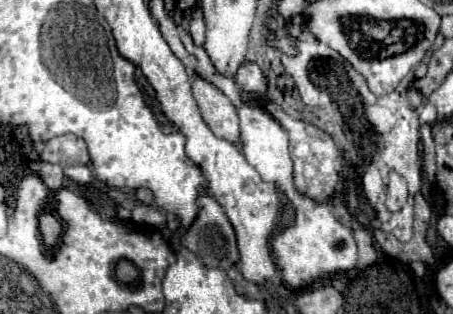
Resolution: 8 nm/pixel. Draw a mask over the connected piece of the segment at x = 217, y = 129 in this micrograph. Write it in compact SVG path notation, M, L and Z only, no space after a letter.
M193 77L193 97L209 129L231 143L239 145L239 117L233 103L203 77Z

